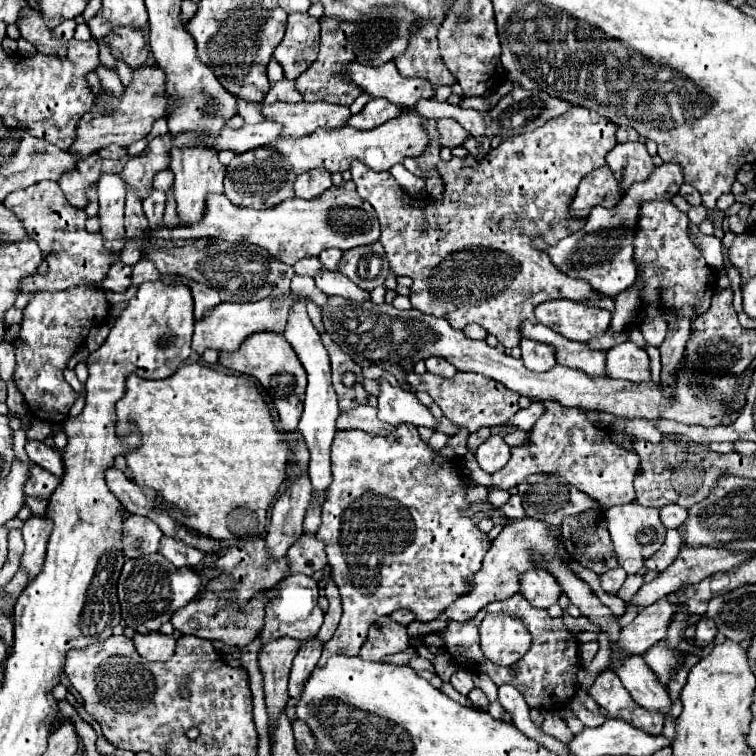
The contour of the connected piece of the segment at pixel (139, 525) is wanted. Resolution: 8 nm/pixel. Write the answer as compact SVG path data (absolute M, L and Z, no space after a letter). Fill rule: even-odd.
M131 514L123 522L123 544L127 546L127 558L139 558L143 554L157 552L163 532L147 516Z

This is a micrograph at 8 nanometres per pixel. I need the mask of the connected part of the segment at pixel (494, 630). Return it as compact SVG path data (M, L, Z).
M487 614L479 626L479 636L485 658L499 666L513 666L531 646L529 630L519 618L507 614Z

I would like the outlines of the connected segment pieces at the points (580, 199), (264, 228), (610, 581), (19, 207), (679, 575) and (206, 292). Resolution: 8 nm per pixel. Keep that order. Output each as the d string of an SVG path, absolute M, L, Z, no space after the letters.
M603 166L587 174L573 198L571 216L575 218L587 218L587 214L595 206L615 206L619 202L619 182L615 180L613 172Z
M345 182L343 186L333 186L317 198L301 200L291 198L281 202L269 210L253 210L253 208L239 208L229 202L225 194L209 194L207 196L207 212L201 222L189 226L177 226L173 230L161 226L155 232L149 232L153 238L223 238L227 242L251 242L267 250L269 254L277 256L285 264L293 264L307 256L319 256L325 248L339 248L351 250L357 246L367 246L377 242L379 238L379 222L375 218L373 206L359 198L355 184Z
M617 568L617 570L609 570L601 576L601 588L609 594L617 594L617 590L623 586L627 574L623 568Z
M45 180L25 190L17 190L7 196L3 206L23 222L27 234L39 244L43 258L49 262L49 272L45 276L35 274L35 278L33 276L27 278L23 282L21 292L41 292L41 290L55 292L65 290L69 286L103 282L105 272L109 272L111 262L115 262L115 256L111 256L105 250L101 234L89 234L85 230L83 226L83 220L87 220L85 210L71 206L63 196L63 192L59 190L57 182Z
M683 546L681 552L677 554L675 562L671 566L667 566L667 570L663 570L653 582L643 584L639 588L639 592L631 598L631 602L627 602L627 606L637 606L639 610L643 610L645 606L651 606L653 602L657 602L659 598L665 598L667 594L673 594L675 590L679 590L685 584L697 584L703 578L715 574L715 572L727 572L735 566L739 566L741 562L749 560L753 554L745 552L745 554L733 554L729 550L719 550L719 548L707 548L707 546L699 546L699 548L691 548L691 546Z
M183 278L183 284L187 284L191 294L193 294L193 300L195 300L195 320L203 318L203 312L207 308L213 308L213 306L217 306L221 302L219 294L213 288L203 286L201 282L191 282L191 280Z

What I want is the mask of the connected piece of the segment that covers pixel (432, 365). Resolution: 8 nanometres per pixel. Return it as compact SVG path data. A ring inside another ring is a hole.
M431 356L431 358L425 360L425 364L427 364L427 372L431 372L431 374L439 374L439 376L443 376L443 378L451 378L451 376L457 374L455 366L451 366L445 358Z

